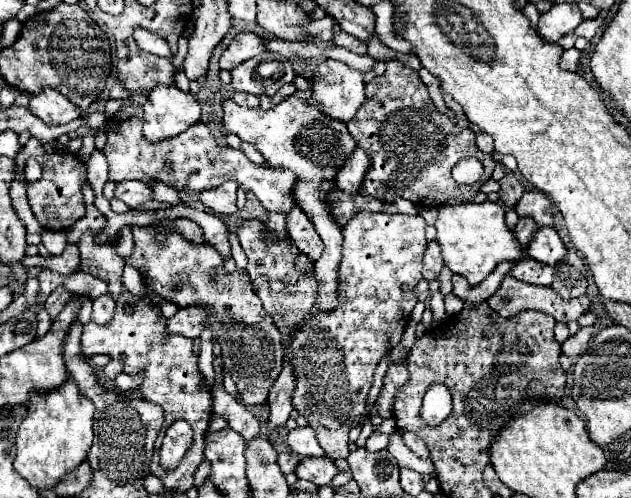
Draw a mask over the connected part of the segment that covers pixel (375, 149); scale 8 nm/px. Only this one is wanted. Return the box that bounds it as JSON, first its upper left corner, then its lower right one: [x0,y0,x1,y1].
[348,59,496,207]

